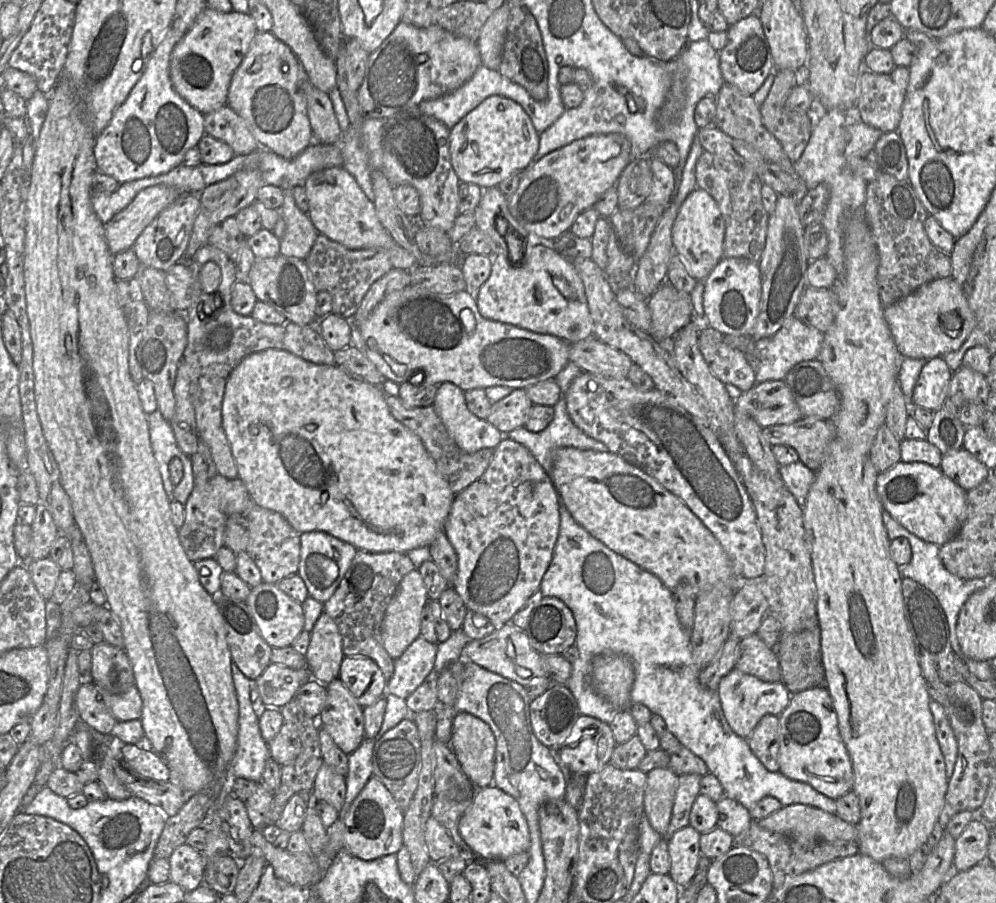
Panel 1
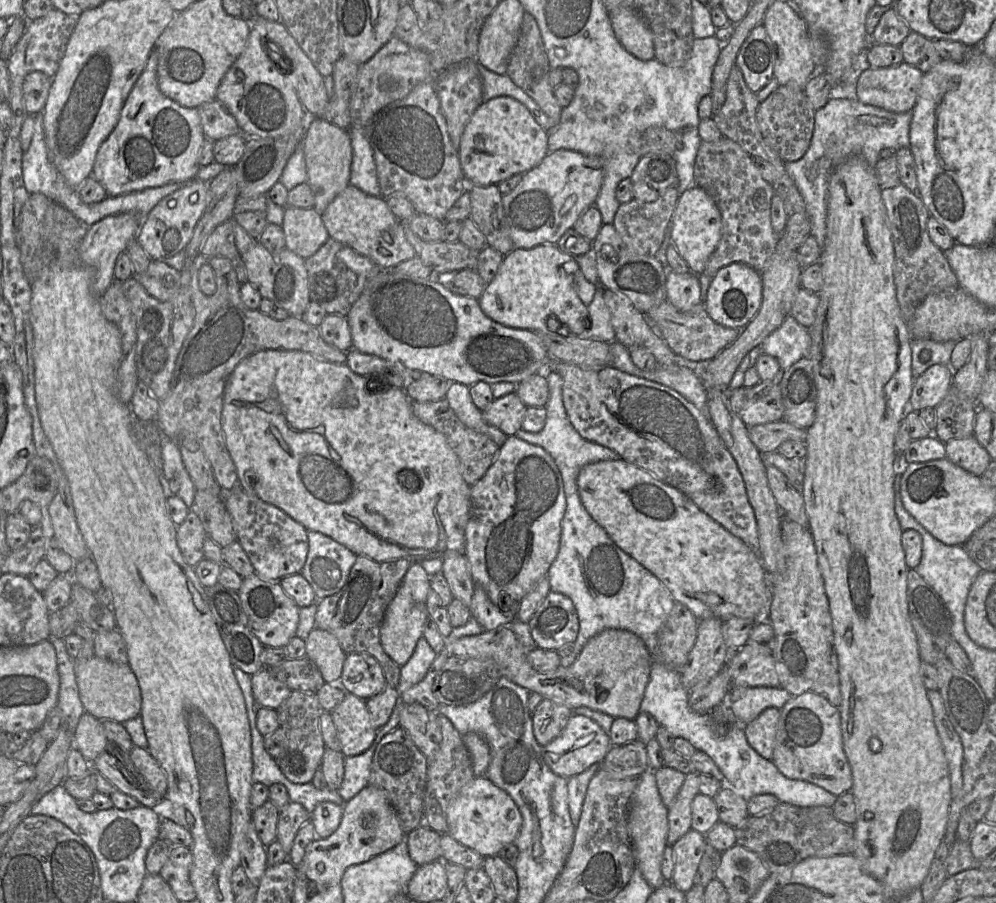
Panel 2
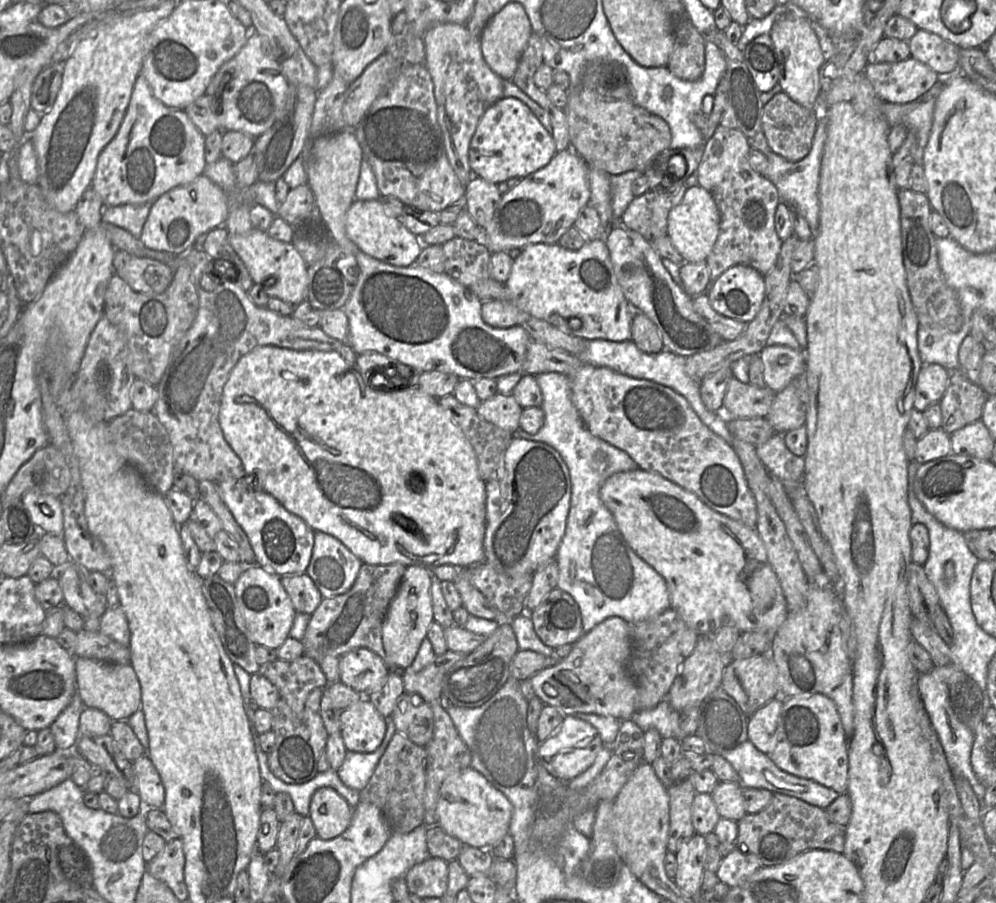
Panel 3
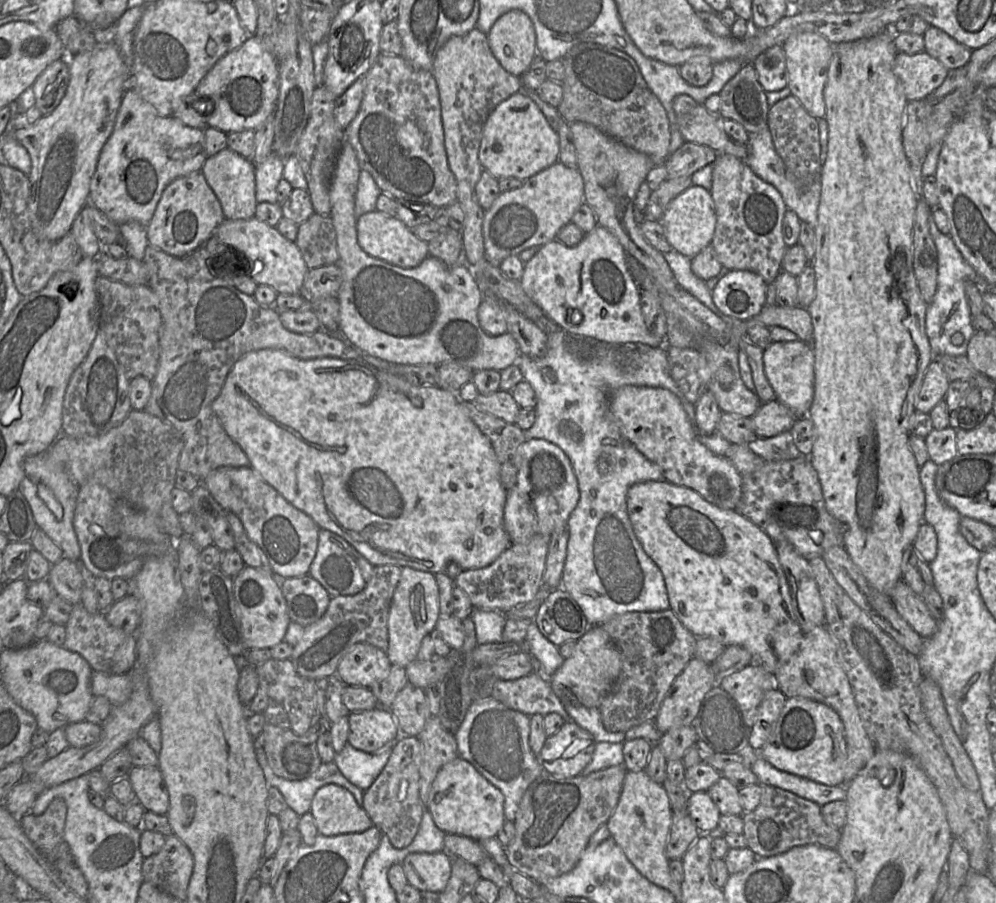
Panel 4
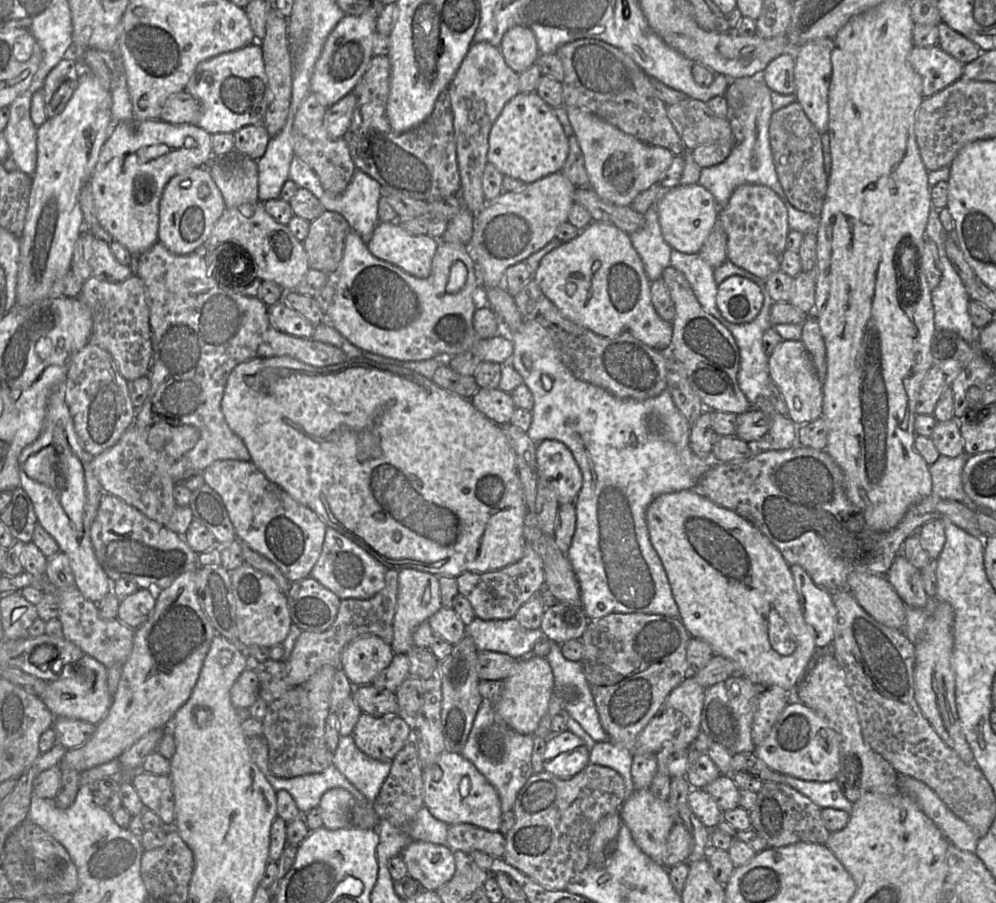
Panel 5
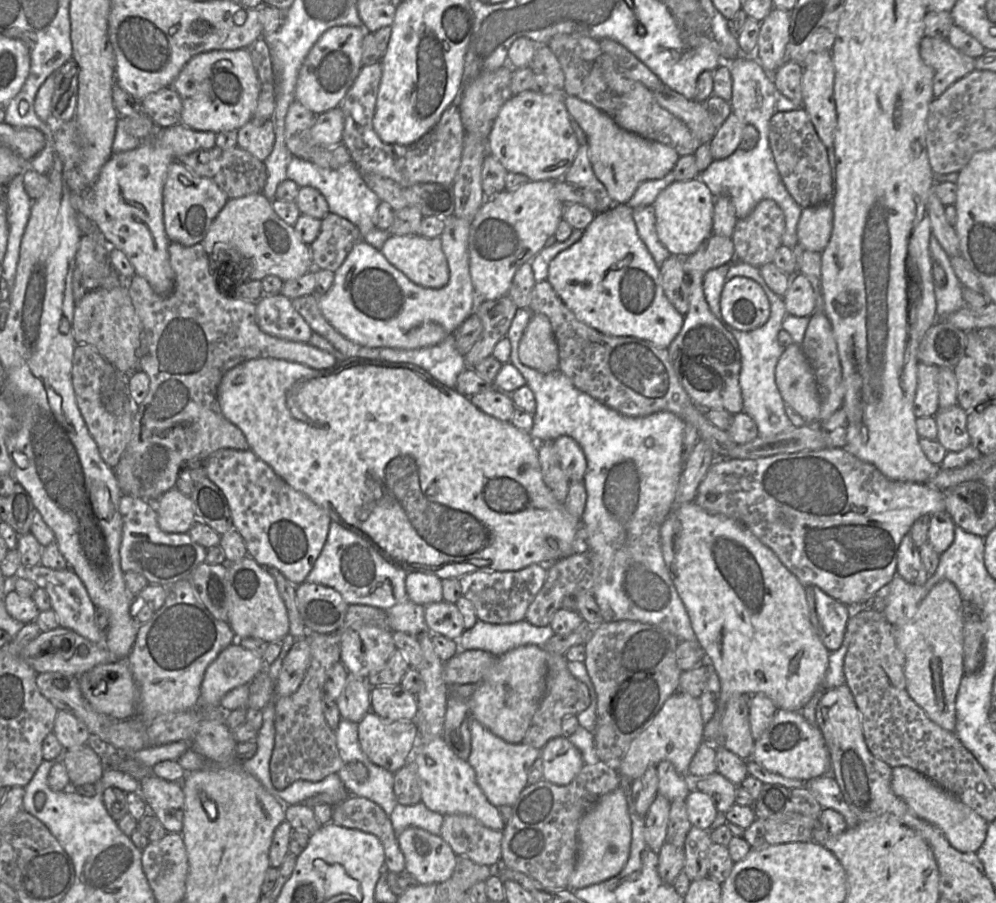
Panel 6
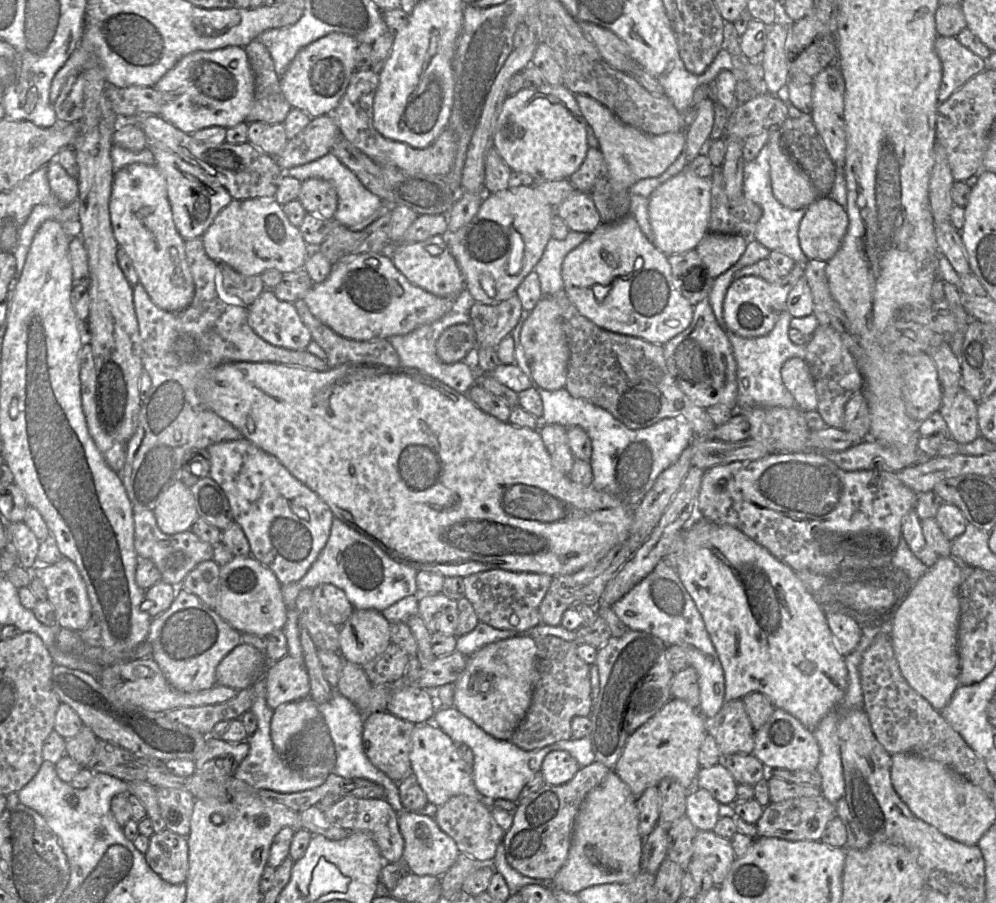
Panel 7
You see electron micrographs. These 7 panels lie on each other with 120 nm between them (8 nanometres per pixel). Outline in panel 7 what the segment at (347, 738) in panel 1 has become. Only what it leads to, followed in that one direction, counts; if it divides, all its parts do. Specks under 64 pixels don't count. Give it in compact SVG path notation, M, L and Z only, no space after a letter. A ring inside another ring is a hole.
M386 711L368 713L364 716L362 733L364 753L374 767L396 783L411 774L409 753L414 726Z

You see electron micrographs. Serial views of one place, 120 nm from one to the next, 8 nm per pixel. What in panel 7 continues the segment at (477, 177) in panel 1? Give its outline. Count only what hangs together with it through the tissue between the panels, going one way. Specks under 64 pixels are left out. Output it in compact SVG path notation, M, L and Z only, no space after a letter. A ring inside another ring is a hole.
M563 84L522 88L504 100L492 144L512 171L527 173L535 182L569 179L589 149L586 124L575 95Z

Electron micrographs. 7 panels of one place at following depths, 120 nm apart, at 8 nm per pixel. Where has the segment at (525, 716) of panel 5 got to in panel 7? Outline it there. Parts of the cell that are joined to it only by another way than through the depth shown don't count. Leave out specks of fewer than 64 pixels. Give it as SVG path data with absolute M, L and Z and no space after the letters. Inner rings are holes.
M528 634L515 635L483 646L468 656L467 664L454 684L453 706L497 740L509 741L524 718L537 681L537 647Z

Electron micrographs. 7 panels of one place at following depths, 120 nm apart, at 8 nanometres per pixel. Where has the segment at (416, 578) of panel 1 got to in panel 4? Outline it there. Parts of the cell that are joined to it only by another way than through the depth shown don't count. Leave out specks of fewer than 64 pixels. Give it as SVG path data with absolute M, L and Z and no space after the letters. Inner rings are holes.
M409 566L401 567L388 617L387 656L391 665L406 667L417 658L422 639L435 629L440 618L439 590L435 574Z

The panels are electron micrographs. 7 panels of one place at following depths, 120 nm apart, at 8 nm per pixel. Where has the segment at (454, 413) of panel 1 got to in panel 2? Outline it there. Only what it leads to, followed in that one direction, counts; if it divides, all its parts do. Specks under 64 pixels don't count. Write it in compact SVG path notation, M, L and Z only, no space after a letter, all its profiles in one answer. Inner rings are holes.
M453 382L449 385L445 399L459 420L468 428L487 435L498 446L502 446L507 438L501 430L485 422L481 411L475 406L470 395L470 387Z

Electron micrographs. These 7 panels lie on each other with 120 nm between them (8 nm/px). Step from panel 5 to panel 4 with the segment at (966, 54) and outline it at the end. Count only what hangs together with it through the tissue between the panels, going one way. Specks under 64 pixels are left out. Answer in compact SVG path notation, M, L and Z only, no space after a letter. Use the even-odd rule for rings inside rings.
M929 26L923 37L924 51L948 70L961 68L969 62L972 50L958 43L943 30Z

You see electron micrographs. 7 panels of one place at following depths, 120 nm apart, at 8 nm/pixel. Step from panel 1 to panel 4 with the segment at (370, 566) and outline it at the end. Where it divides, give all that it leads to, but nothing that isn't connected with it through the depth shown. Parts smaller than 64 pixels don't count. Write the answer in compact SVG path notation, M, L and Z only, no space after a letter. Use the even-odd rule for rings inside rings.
M397 565L375 566L361 592L331 597L325 614L318 621L304 627L303 636L293 649L290 659L296 671L314 680L330 678L336 674L340 660L360 642L387 652L389 610L400 576L401 567Z

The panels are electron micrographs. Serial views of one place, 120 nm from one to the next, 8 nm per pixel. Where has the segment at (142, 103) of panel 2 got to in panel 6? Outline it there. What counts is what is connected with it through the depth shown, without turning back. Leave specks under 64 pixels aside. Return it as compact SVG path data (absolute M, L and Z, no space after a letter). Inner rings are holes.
M182 123L159 128L155 134L141 140L135 149L113 153L101 168L95 183L86 187L85 193L77 195L71 192L71 205L96 225L110 247L116 247L126 254L135 274L147 280L153 291L160 296L171 294L175 286L175 273L168 253L170 241L163 221L163 187L168 167L173 161L191 152L214 147L216 134L212 131L194 130Z

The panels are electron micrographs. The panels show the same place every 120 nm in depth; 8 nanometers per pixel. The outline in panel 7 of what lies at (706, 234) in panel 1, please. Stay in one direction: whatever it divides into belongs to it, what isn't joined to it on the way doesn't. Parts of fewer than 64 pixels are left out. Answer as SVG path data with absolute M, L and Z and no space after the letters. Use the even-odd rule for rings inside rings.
M686 167L676 176L657 187L648 197L648 215L653 245L671 256L694 250L708 233L710 215L710 184Z

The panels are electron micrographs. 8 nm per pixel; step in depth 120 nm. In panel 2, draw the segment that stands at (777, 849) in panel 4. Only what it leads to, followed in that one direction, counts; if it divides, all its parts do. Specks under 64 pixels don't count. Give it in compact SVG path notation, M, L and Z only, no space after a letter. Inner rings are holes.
M778 803L771 811L749 816L735 829L736 845L754 852L770 874L782 874L810 857L853 854L854 829L837 820L832 813L810 811L786 803Z

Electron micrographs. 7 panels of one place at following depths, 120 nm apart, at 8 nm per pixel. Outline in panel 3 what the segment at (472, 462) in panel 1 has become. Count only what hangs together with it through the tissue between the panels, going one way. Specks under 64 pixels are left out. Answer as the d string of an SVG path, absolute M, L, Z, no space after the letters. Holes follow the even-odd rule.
M452 394L438 399L461 429L476 454L479 476L488 481L500 466L514 435L482 419L477 408L460 403Z

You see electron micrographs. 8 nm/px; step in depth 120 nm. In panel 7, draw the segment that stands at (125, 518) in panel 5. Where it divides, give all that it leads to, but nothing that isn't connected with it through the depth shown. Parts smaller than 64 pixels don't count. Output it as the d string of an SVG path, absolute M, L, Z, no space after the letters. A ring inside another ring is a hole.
M134 510L134 546L139 557L151 560L161 573L162 580L170 584L181 583L199 563L213 560L213 545L201 540L190 529L176 534L163 533L152 510Z

